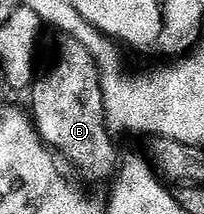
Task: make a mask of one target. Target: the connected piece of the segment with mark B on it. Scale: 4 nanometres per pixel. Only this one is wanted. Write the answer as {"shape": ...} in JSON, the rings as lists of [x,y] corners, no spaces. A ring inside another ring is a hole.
{"shape":[[[59,36],[57,40],[58,58],[54,66],[43,77],[41,74],[29,90],[29,112],[42,141],[59,158],[67,157],[90,181],[109,182],[119,168],[120,156],[114,150],[112,134],[106,128],[98,68],[92,55],[84,51],[76,39]]]}

